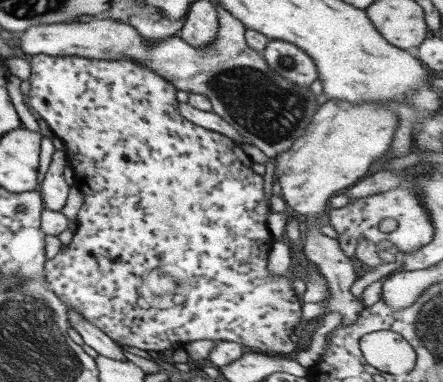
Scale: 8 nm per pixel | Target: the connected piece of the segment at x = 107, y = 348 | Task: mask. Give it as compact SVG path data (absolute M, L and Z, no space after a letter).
M67 309L67 316L72 328L82 336L85 344L98 352L98 355L114 360L126 359L123 350L116 341L84 318L76 309Z

